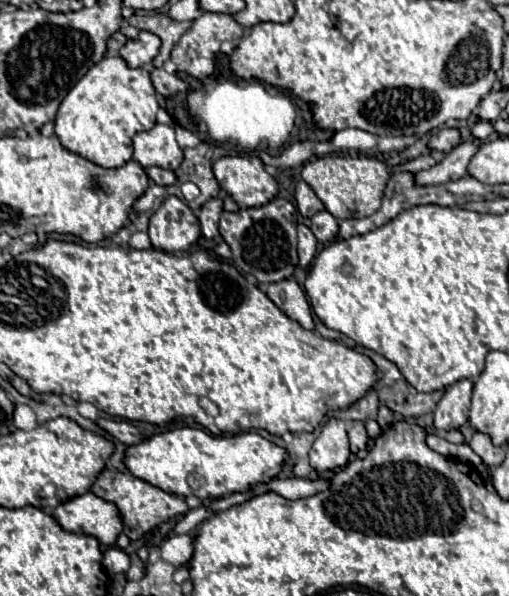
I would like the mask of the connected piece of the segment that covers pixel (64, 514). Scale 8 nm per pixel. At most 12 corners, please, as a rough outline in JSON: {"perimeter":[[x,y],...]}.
{"perimeter":[[92,492],[58,504],[62,528],[114,546],[118,506]]}

